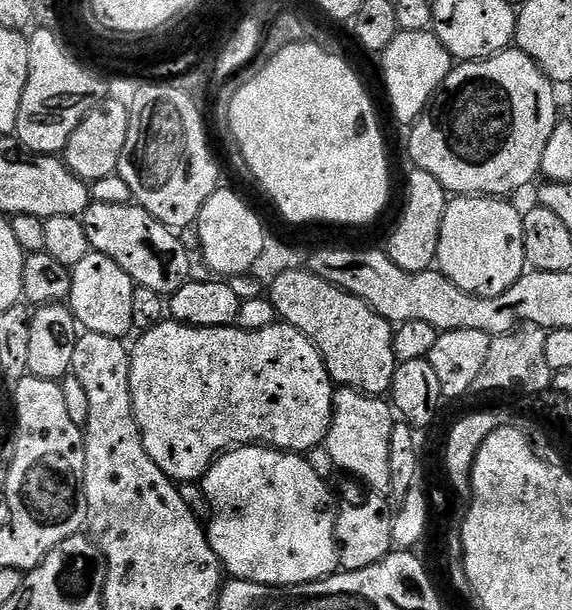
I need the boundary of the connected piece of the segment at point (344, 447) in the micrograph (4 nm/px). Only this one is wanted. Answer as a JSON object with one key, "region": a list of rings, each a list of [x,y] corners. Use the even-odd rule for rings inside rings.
{"region":[[[336,388],[333,411],[331,412],[331,426],[327,432],[327,440],[325,442],[329,455],[333,455],[333,463],[336,470],[343,472],[344,469],[345,472],[352,473],[355,477],[360,477],[371,488],[368,490],[389,490],[390,437],[393,435],[396,422],[397,417],[393,412],[392,406],[383,397],[372,397],[370,393],[362,393],[359,389]]]}

